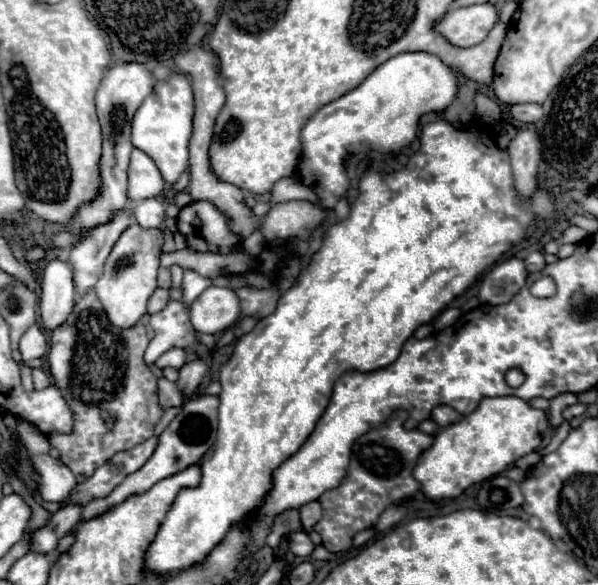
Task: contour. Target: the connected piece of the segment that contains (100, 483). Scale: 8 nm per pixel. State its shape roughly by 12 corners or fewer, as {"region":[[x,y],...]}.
{"region":[[152,436],[114,454],[78,484],[62,506],[84,508],[106,498],[126,476],[146,464],[156,448]]}

